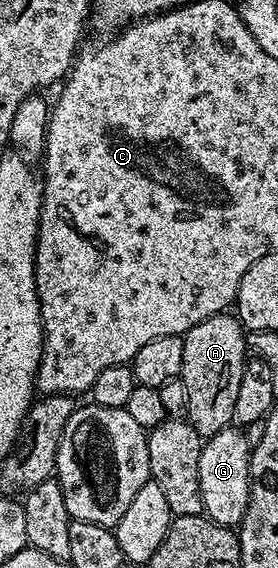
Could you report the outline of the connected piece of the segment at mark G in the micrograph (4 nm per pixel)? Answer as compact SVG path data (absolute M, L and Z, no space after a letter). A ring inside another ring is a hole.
M231 426L220 430L203 443L200 454L200 498L203 513L218 524L237 526L241 524L244 514L248 510L250 501L250 454L252 445L246 441L245 431Z

